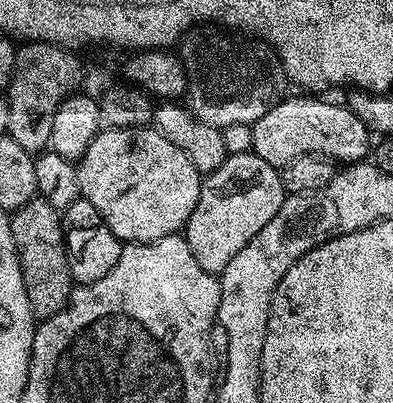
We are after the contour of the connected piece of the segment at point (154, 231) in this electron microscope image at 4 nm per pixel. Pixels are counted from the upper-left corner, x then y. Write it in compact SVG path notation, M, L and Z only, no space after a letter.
M103 127L77 162L77 183L82 200L93 203L93 207L101 211L101 219L109 231L113 231L113 235L117 235L121 242L134 243L165 239L186 226L189 215L193 215L193 207L197 207L199 202L201 174L197 167L193 167L193 163L189 163L189 155L185 155L181 147L173 147L173 143L169 143L169 139L165 139L165 135L154 127Z

